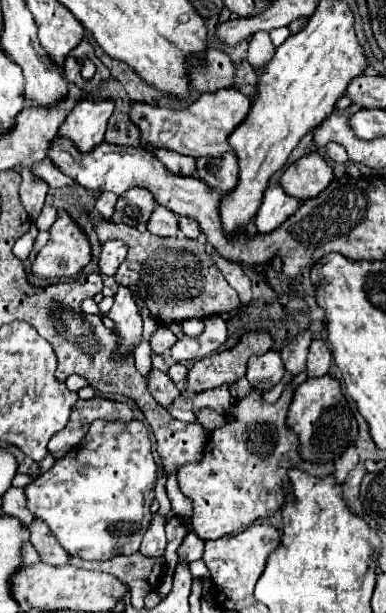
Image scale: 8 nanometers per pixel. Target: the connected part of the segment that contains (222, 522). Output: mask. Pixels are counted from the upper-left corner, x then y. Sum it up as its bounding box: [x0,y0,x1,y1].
[178,381,332,541]

